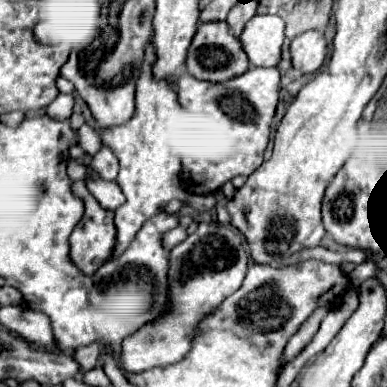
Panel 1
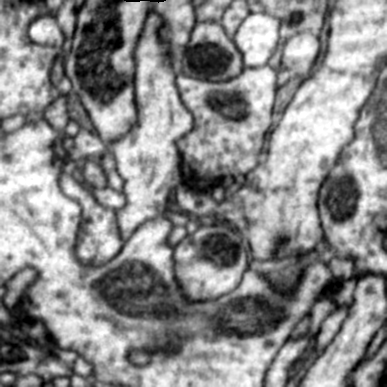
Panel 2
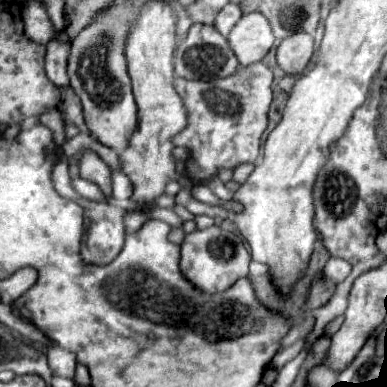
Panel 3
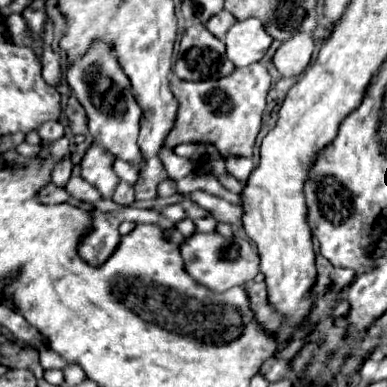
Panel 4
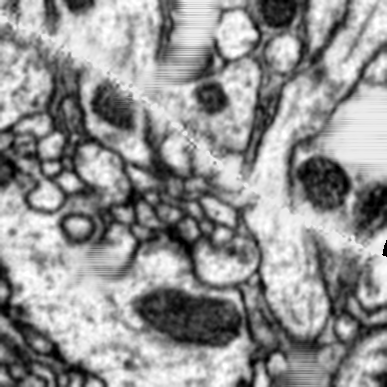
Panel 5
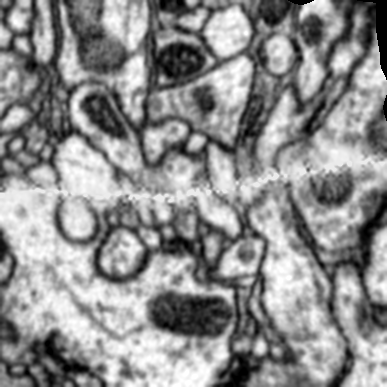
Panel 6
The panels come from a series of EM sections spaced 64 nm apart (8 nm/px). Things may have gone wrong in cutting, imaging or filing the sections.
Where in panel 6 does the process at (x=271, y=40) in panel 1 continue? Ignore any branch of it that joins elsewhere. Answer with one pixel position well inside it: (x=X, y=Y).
(x=230, y=32)

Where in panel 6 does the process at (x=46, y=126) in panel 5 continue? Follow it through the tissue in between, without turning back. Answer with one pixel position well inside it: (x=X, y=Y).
(x=18, y=116)

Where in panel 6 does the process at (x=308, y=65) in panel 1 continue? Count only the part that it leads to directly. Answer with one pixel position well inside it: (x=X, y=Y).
(x=278, y=53)

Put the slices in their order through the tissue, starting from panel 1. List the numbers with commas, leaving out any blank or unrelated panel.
1, 2, 3, 4, 5, 6

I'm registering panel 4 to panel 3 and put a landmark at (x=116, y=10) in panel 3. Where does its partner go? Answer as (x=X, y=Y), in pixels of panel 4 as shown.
(x=117, y=8)

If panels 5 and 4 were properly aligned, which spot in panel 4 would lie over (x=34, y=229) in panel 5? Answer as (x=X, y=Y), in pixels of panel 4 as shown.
(x=27, y=224)

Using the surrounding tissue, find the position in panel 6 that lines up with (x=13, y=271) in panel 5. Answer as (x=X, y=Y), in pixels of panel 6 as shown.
(x=16, y=263)

